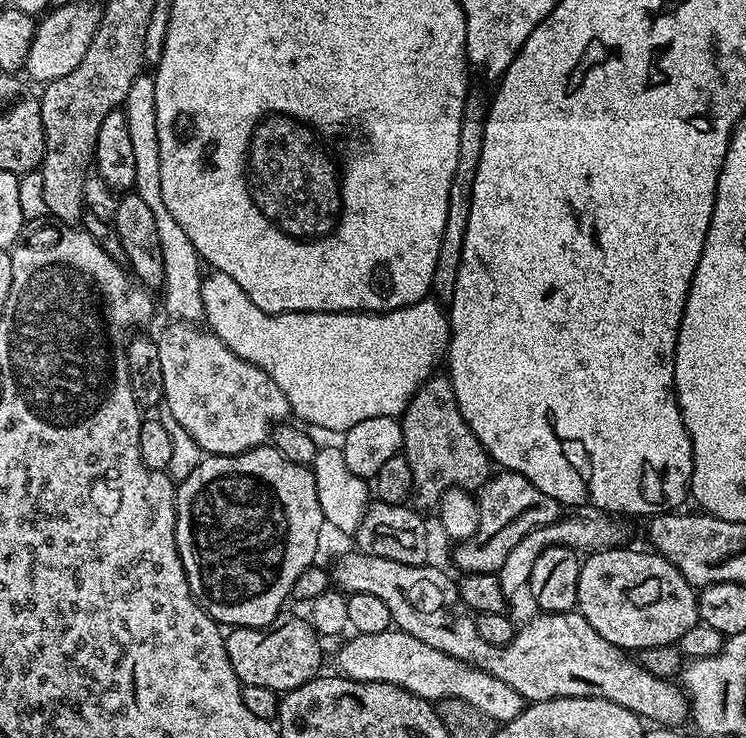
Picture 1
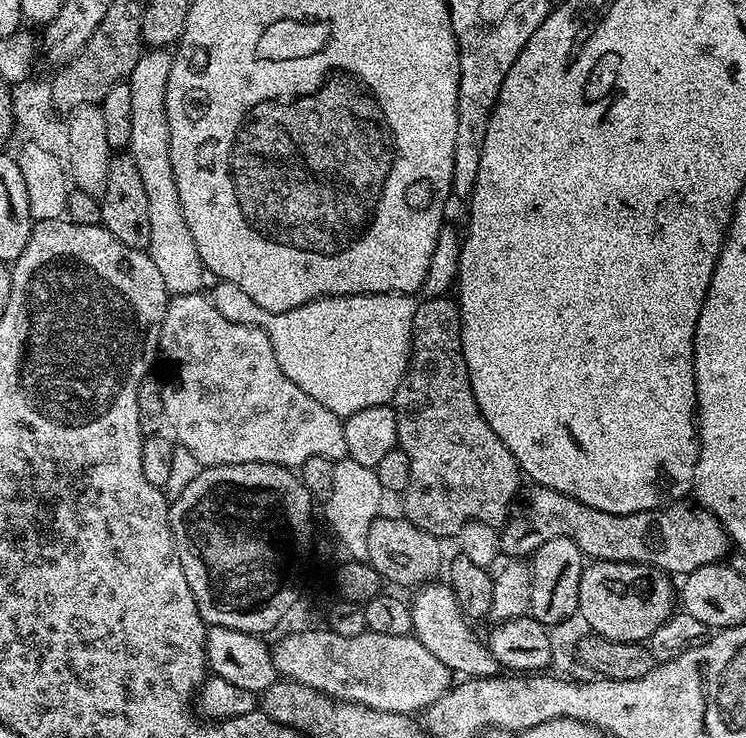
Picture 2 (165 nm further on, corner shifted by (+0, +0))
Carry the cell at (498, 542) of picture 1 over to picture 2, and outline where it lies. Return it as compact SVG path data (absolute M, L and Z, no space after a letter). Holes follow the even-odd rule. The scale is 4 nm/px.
M533 487L532 501L521 503L509 515L500 532L500 551L508 558L528 558L542 542L550 542L550 538L570 538L574 546L578 546L589 561L605 560L606 562L636 563L652 565L661 572L675 574L680 578L702 566L721 563L729 555L730 541L728 532L720 525L720 520L699 503L677 502L666 508L656 508L653 512L638 514L606 514L602 510L594 510L594 506L586 506L558 490Z

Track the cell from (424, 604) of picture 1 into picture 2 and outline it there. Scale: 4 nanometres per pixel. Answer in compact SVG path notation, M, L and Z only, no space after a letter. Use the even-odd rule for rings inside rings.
M447 583L422 584L415 589L413 596L416 597L411 597L410 600L412 632L422 642L422 646L426 646L426 650L430 650L434 658L438 658L438 662L446 665L453 674L464 678L495 676L501 671L500 663L494 658L494 654L490 654L487 643L472 633L473 625L458 606L458 598L454 598Z

